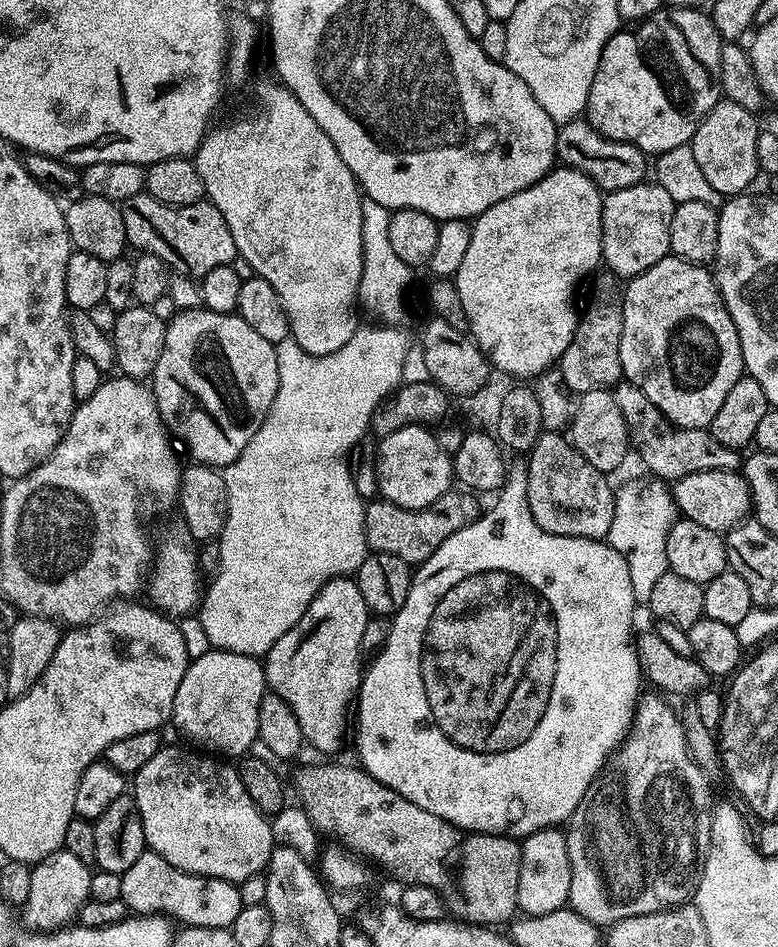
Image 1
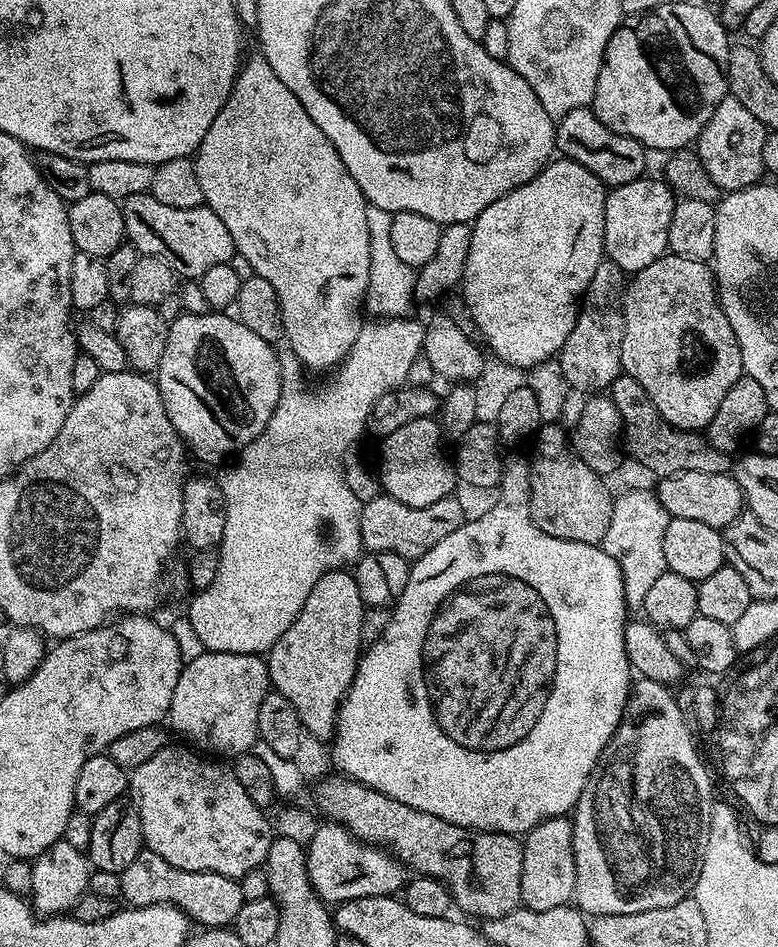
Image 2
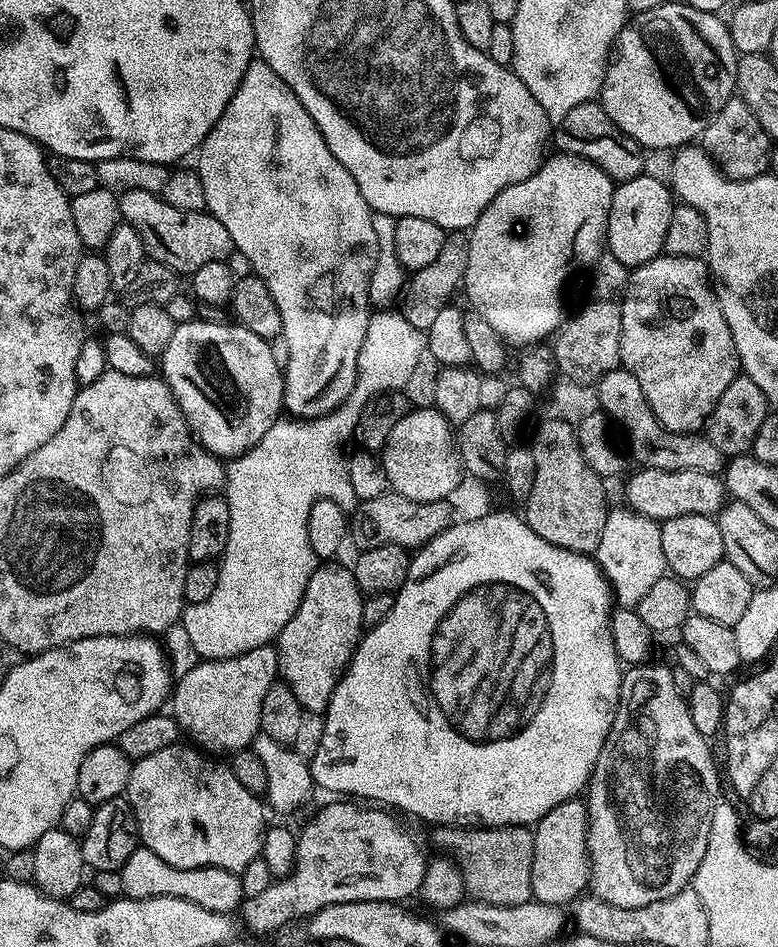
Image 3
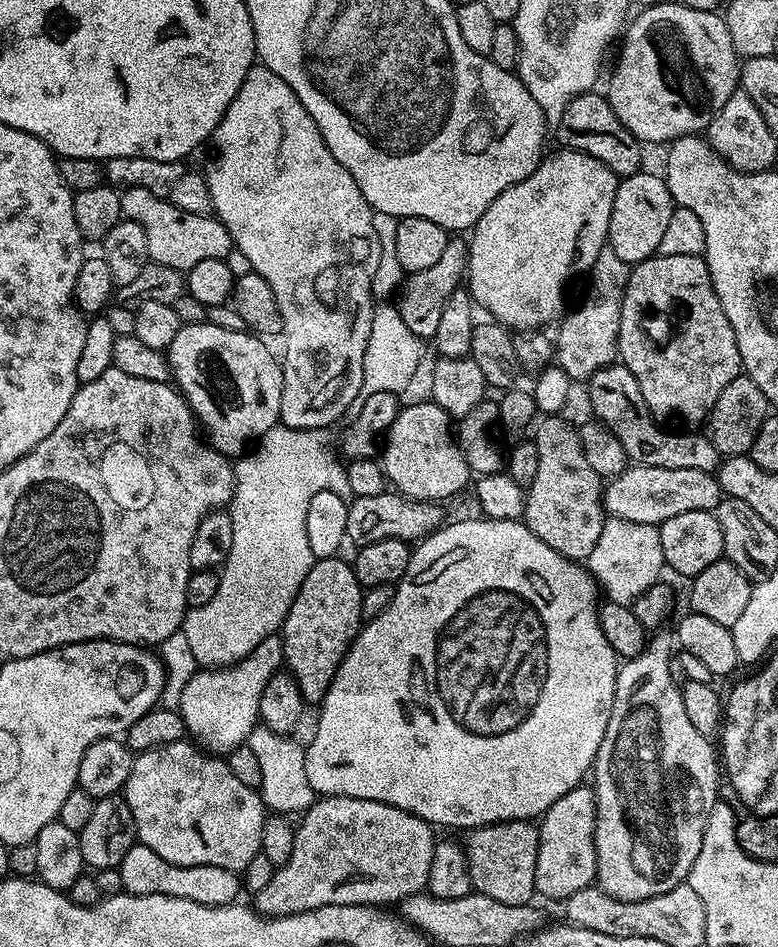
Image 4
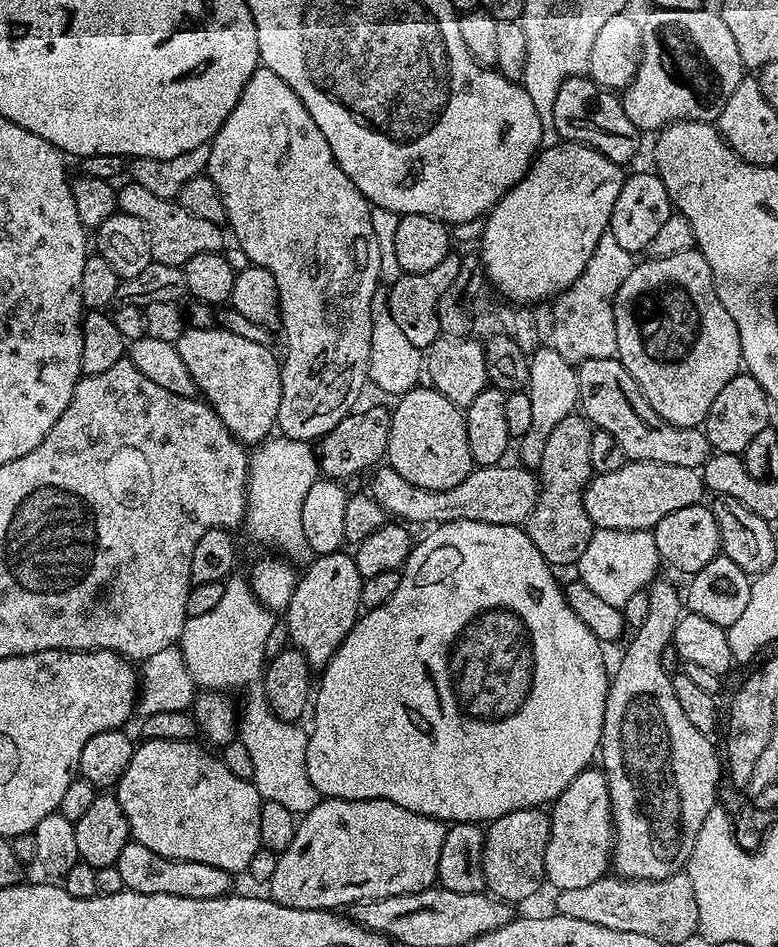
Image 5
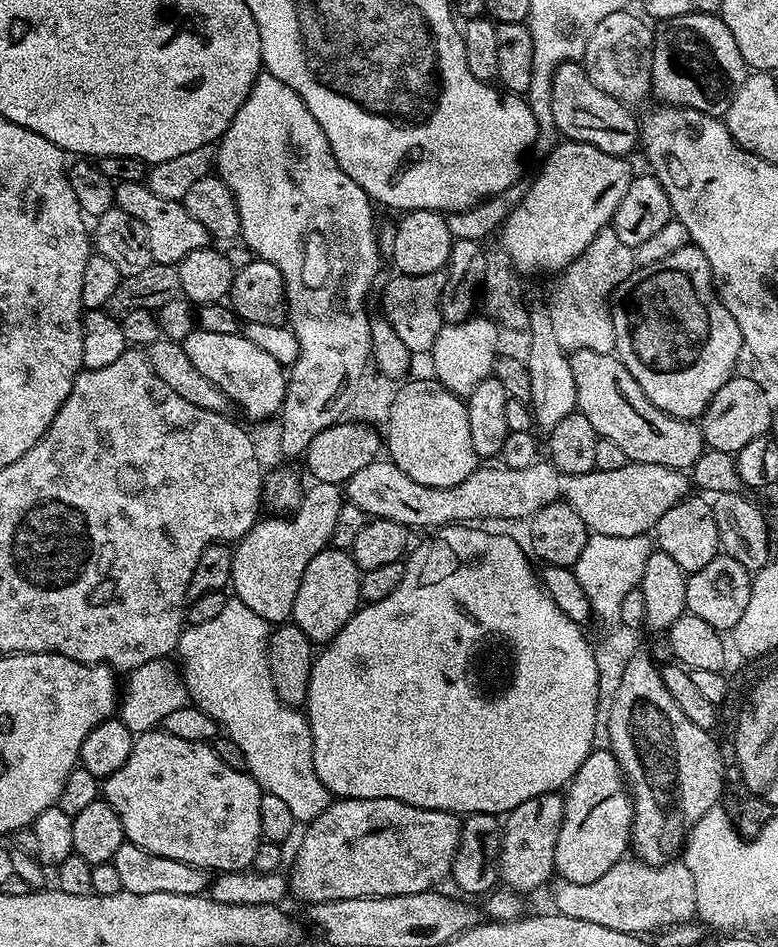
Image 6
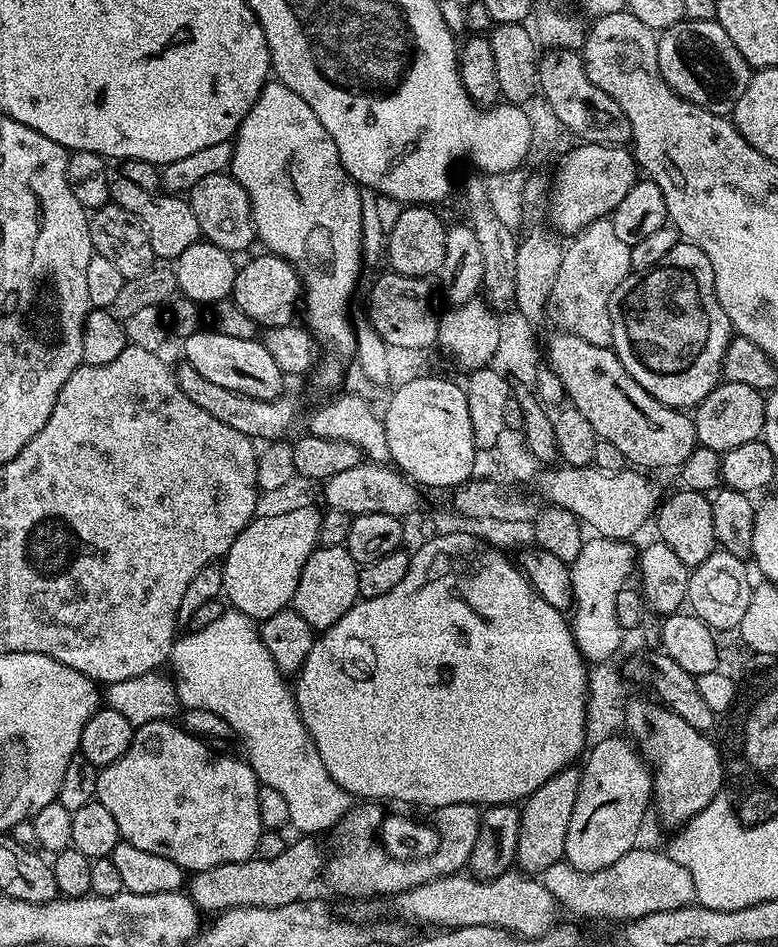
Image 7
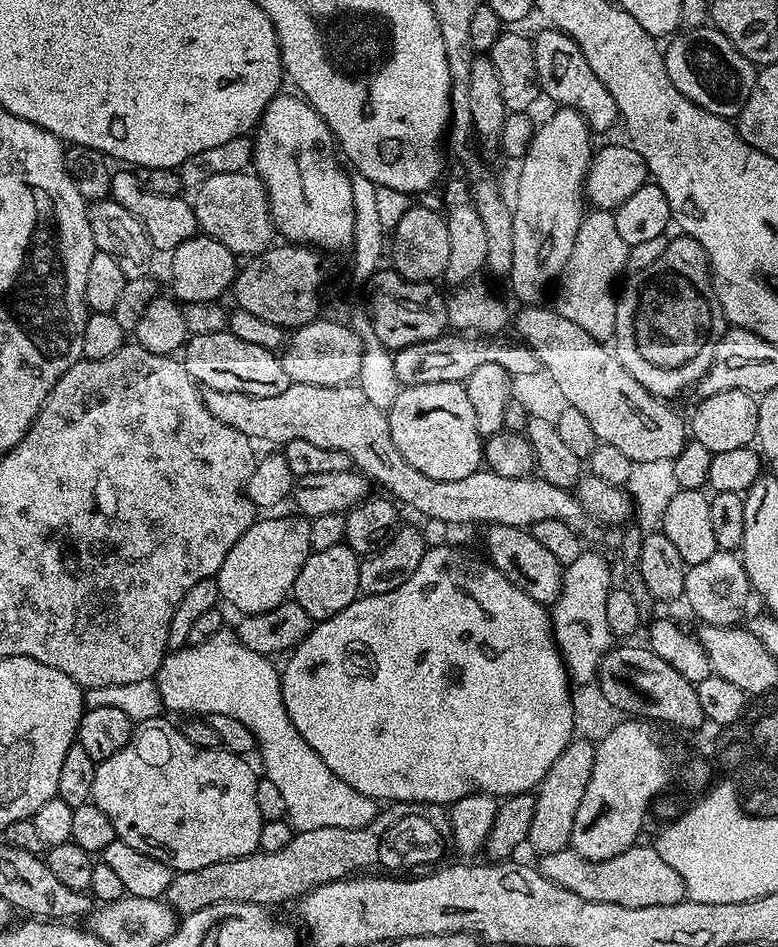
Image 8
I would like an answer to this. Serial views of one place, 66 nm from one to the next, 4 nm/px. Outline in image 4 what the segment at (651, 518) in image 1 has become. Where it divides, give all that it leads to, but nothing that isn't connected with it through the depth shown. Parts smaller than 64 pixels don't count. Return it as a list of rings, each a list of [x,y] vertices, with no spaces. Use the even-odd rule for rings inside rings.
[[[605,519],[602,535],[598,537],[594,550],[590,550],[586,567],[611,603],[631,606],[651,584],[661,579],[660,571],[665,571],[659,527],[629,520]]]

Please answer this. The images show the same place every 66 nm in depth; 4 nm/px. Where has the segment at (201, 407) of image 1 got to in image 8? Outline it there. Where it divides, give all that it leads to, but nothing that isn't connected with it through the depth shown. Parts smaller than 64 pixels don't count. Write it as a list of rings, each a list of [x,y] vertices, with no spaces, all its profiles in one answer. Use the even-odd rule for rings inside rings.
[[[227,330],[191,337],[182,349],[182,363],[197,385],[214,390],[238,390],[258,398],[271,398],[273,394],[282,394],[282,390],[289,386],[276,352],[254,346],[251,342],[242,342],[242,338],[234,338],[234,334]]]

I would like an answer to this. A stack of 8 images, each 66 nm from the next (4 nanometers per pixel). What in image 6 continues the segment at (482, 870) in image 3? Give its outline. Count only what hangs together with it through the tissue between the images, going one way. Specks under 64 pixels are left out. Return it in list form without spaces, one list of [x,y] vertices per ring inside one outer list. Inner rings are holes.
[[[559,791],[530,798],[530,802],[522,802],[522,806],[507,813],[502,824],[502,847],[498,867],[500,880],[508,883],[505,885],[511,891],[525,894],[524,892],[532,892],[535,888],[542,887],[544,883],[547,885],[553,879],[556,870],[554,846],[558,842],[558,830],[562,830],[563,817],[564,796]]]

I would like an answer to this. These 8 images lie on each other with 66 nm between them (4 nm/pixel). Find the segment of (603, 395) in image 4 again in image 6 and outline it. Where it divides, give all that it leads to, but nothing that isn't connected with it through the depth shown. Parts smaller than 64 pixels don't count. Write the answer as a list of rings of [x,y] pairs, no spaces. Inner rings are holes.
[[[578,350],[571,353],[570,359],[574,370],[577,409],[582,414],[586,414],[586,422],[594,426],[599,439],[614,442],[626,453],[626,458],[633,464],[653,464],[654,466],[690,470],[694,462],[698,462],[698,458],[706,451],[704,435],[699,423],[674,418],[658,410],[658,406],[654,406],[654,402],[646,398],[642,386],[638,386],[630,370],[626,370],[626,366],[620,359],[615,355],[594,354],[594,350]]]

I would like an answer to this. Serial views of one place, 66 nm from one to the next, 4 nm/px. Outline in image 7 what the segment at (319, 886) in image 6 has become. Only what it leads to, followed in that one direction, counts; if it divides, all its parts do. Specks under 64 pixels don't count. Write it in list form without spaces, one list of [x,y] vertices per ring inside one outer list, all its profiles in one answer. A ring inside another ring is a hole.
[[[364,802],[353,807],[347,812],[344,819],[340,821],[331,833],[332,836],[332,857],[329,855],[326,860],[326,867],[322,876],[328,879],[328,884],[340,896],[388,896],[394,898],[399,892],[414,890],[416,886],[429,884],[431,880],[437,880],[443,876],[454,876],[463,873],[468,867],[468,859],[474,850],[474,842],[478,842],[478,830],[480,829],[481,809],[475,804],[455,804],[454,806],[442,806],[431,813],[430,820],[434,825],[437,842],[436,848],[426,858],[417,860],[399,860],[391,856],[385,850],[383,843],[378,839],[380,826],[384,822],[385,809],[376,802]]]

